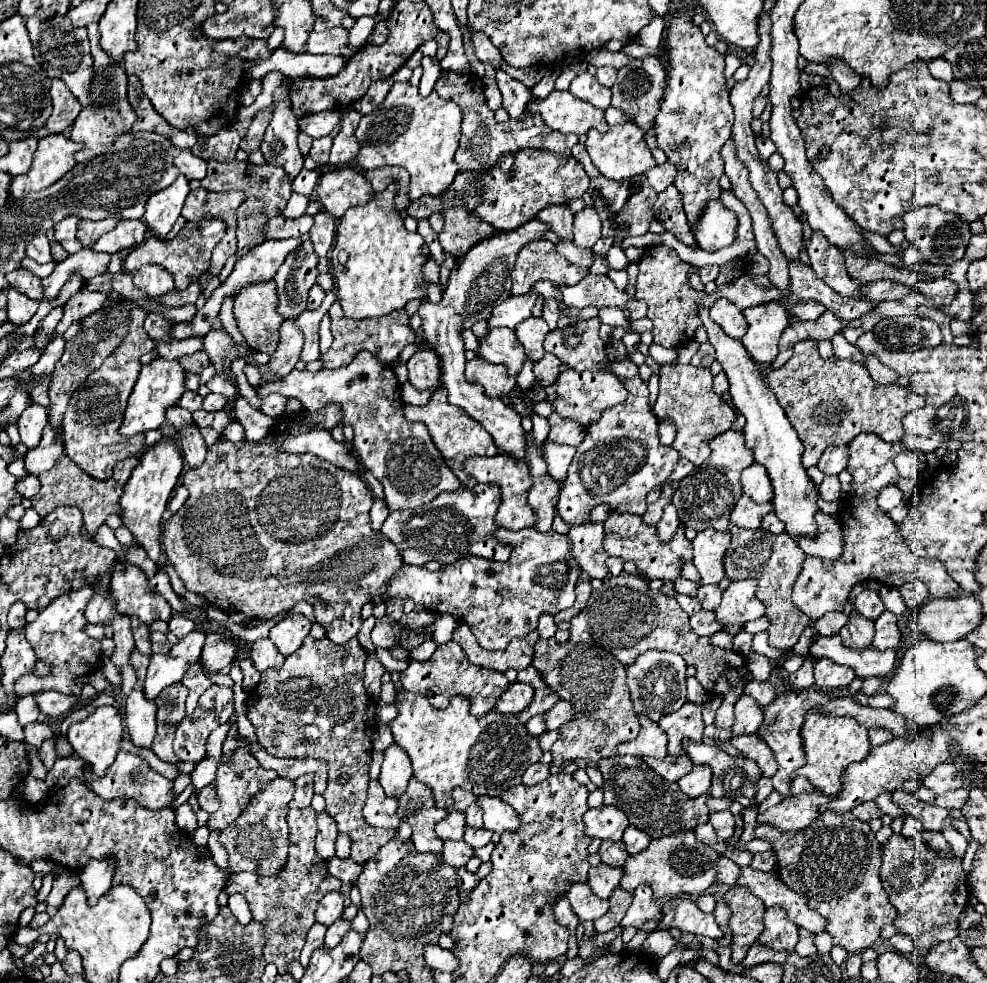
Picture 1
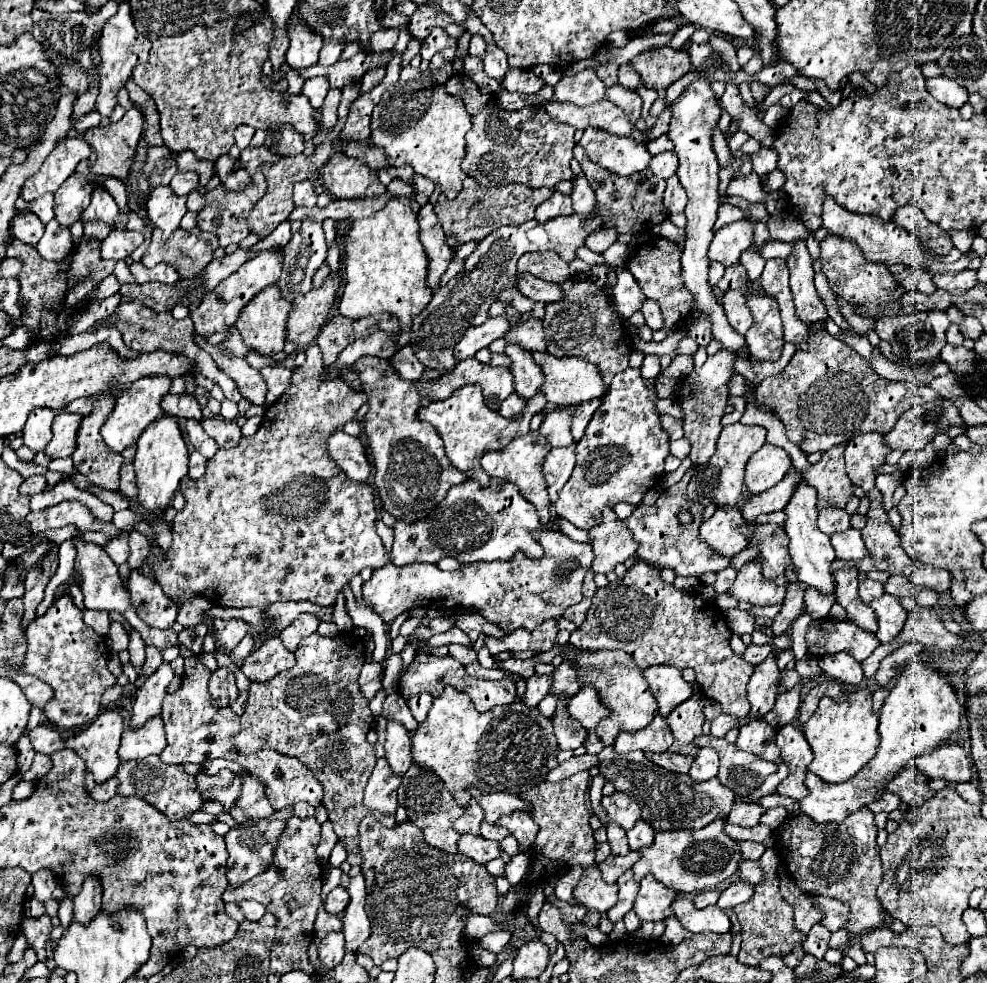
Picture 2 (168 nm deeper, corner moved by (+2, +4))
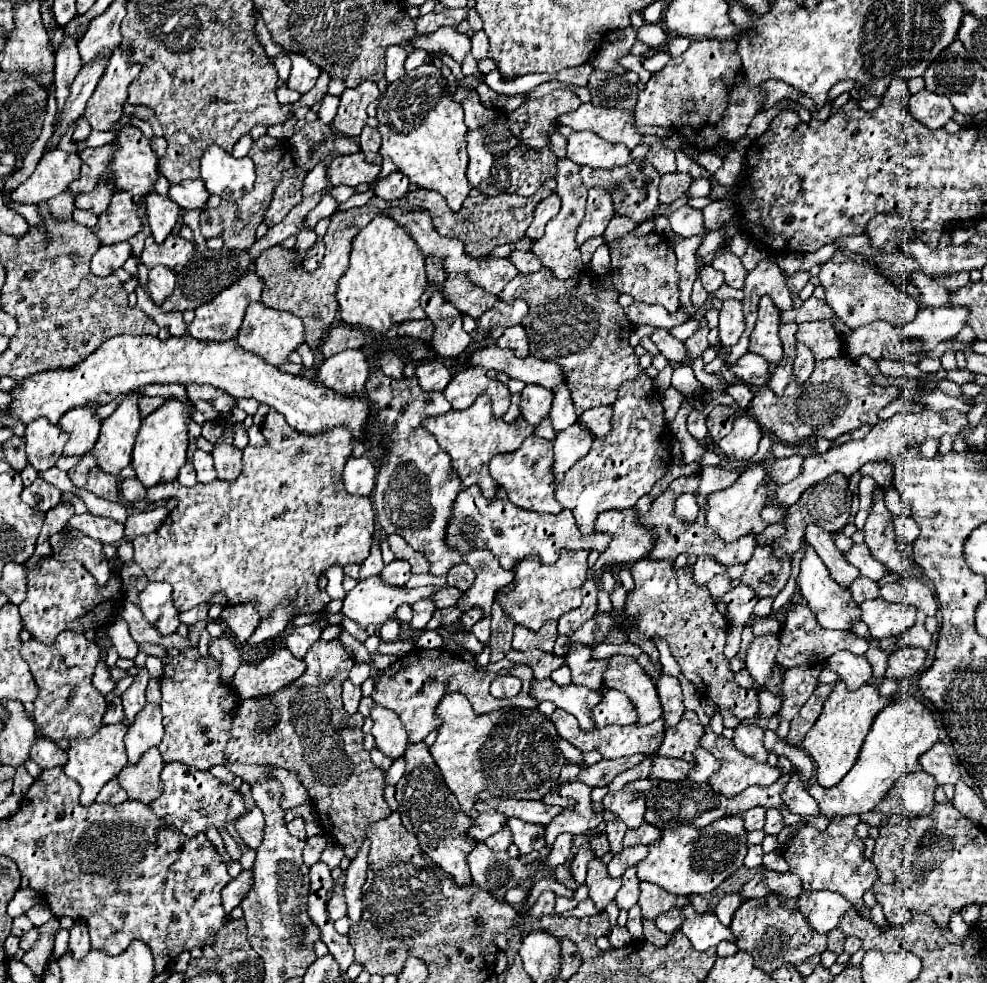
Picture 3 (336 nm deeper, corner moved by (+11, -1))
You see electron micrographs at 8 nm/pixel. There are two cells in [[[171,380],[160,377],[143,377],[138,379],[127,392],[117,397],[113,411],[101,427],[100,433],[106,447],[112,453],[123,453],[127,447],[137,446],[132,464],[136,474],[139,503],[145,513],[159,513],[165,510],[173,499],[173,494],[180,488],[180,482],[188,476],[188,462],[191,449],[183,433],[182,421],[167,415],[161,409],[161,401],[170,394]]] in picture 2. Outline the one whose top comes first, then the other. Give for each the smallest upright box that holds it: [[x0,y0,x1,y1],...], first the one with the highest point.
[[100,377,171,453],[132,415,191,513]]

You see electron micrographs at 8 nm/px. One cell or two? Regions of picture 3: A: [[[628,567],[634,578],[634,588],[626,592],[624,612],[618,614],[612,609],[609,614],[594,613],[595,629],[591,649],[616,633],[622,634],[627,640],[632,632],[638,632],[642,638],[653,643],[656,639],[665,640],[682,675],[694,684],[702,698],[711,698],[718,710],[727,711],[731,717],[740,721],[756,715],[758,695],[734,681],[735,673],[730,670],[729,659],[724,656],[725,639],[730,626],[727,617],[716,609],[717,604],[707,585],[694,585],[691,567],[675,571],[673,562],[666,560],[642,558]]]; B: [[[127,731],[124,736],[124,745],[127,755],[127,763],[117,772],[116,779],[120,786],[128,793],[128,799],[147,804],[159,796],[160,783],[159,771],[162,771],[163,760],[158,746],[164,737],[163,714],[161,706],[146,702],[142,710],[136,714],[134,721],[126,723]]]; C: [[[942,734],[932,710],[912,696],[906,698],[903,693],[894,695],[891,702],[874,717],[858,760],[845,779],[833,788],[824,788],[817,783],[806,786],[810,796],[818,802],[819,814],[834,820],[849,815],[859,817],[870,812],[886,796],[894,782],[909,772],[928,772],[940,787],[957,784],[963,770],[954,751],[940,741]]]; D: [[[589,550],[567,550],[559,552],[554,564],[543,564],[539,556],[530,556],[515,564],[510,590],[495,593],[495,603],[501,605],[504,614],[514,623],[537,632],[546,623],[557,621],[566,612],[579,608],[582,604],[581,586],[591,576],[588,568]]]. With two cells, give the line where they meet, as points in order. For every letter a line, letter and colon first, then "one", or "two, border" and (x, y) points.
A: one
B: two, border (157, 747), (155, 745), (149, 747), (136, 760), (127, 761)
C: two, border (939, 741), (918, 759), (921, 770)
D: one

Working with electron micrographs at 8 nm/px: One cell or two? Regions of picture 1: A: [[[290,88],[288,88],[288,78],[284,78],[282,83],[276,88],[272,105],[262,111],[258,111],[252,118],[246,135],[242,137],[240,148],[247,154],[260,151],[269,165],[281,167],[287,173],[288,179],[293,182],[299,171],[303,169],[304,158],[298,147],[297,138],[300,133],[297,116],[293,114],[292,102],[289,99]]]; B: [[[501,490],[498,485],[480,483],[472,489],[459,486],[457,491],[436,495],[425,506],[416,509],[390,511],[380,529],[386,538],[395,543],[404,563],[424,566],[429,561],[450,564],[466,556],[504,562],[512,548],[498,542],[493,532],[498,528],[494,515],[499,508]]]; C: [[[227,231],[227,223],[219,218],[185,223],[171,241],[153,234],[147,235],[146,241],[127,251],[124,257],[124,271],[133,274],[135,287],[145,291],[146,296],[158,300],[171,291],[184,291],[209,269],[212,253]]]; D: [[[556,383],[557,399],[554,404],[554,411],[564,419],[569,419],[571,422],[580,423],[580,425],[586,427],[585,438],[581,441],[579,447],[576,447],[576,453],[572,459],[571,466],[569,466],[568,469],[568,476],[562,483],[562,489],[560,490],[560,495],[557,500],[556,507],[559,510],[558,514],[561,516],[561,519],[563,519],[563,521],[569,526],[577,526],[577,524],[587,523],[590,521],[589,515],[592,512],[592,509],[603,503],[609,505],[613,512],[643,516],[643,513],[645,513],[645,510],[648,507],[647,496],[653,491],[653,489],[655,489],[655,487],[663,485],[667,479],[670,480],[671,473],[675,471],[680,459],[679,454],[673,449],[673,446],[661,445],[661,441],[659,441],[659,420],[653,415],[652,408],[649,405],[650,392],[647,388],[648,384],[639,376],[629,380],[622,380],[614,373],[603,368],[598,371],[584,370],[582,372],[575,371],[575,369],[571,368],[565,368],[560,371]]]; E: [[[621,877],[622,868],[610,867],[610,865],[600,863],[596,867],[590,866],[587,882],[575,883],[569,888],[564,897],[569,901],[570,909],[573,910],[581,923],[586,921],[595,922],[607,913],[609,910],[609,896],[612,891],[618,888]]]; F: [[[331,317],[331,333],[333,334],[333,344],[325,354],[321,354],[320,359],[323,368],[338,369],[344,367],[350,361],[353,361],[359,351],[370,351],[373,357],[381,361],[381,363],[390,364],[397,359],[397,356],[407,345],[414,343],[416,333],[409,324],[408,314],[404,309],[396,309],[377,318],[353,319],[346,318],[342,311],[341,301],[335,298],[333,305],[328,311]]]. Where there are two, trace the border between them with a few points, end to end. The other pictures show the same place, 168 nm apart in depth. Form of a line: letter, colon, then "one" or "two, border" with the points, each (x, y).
A: two, border (270, 108), (269, 124), (261, 137), (260, 150)
B: one
C: two, border (133, 274), (144, 264), (158, 264), (172, 277), (174, 289)
D: two, border (622, 380), (621, 382), (628, 391), (628, 396), (622, 403), (606, 409), (586, 428)
E: two, border (587, 881), (588, 887), (595, 894), (607, 900)
F: one

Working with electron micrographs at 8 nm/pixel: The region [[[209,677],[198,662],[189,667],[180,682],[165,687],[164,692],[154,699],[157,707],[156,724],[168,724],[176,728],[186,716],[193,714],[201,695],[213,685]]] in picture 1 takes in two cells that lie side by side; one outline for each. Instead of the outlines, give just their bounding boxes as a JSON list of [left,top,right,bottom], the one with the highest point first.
[[181,663,213,716],[154,682,188,726]]

